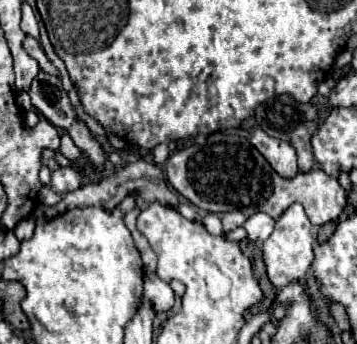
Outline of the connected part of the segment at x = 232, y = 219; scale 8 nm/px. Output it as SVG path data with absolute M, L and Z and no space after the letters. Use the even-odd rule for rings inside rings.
M231 211L231 213L221 215L221 221L223 221L223 231L227 233L227 231L233 231L233 229L241 227L247 221L247 217L243 213L239 213L239 211Z

